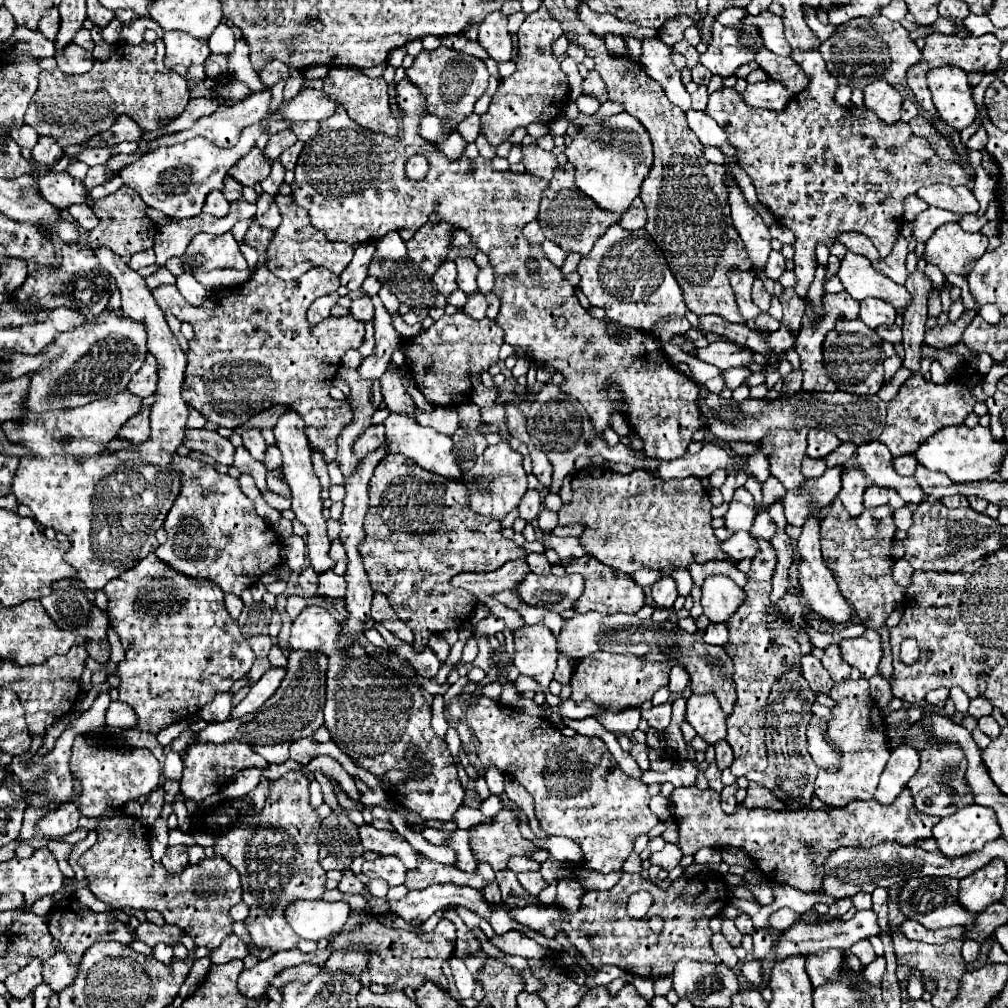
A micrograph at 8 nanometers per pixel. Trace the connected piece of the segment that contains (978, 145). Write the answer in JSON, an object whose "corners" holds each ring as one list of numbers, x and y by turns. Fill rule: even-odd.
{"corners":[[979,128,979,132,975,136,971,136,971,140,965,144,969,150,985,150,987,144,987,134,983,128]]}

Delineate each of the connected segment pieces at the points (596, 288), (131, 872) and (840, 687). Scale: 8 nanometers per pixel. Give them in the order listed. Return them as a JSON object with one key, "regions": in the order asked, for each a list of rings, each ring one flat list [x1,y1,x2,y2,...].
{"regions":[[[619,224,609,226,605,236,601,236,593,250,581,260,579,274,579,286,591,306,603,308,607,318,619,322,621,326,649,330,659,318,685,316,687,312,681,288,645,228,625,230]],[[127,814,107,816,107,818,101,818,95,832,97,832,97,842,77,860,77,864,87,874,89,890,95,894,95,898,115,908,131,906,135,910,157,910,163,914,167,924,177,924,193,938,197,946,205,946,207,950,217,950,223,938,233,932,231,930,233,920,229,916,229,910,241,902,241,880,237,870,233,870,233,866,225,858,213,856,213,858,203,858,199,864,193,864,193,884,189,884,187,868,191,864,187,864,179,874,169,874,161,862,155,862,151,858,151,850,145,840,149,838,149,828,139,818,133,818]],[[849,678,849,682,835,684,829,696,837,702,837,706,831,710,833,720,829,720,827,738,833,746,841,748,843,758,841,758,839,770,819,770,817,782,815,782,815,794,827,806,847,806,849,802,853,802,861,796,873,796,875,794,875,788,879,784,879,776,885,770,885,764,889,760,889,748,887,748,887,742,885,742,885,722,881,718,881,710,875,706,875,702,869,694,869,682,865,678,859,678,859,680]]]}

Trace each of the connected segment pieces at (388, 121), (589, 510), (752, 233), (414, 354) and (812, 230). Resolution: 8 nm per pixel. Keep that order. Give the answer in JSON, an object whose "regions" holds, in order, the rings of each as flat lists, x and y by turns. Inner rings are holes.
{"regions":[[[341,66,341,68,329,70,329,74,323,78,323,90,331,98,337,98,337,102,347,110,349,118,353,118,363,128,377,130,377,132,383,132,389,136,397,136,397,120,391,114,389,96,387,96,387,82,383,78,367,78,357,68]],[[587,466,579,470,573,480,571,480,571,490,573,496,567,504,561,506,559,510,559,524,573,524,573,522,585,522,587,530,581,534,583,546,587,554,595,556,599,562,621,570,625,574,631,574,639,568,651,568,651,570,661,570,667,566,679,566,687,568,693,582,701,586,701,582,707,576,713,574,723,574,729,576,737,586,745,586,747,576,729,560,723,560,725,556,721,554,719,540,713,536,711,528,711,500,709,492,701,486,699,478,677,478,677,480,659,480,653,478,653,474,645,470,633,470,631,474,617,474,607,466]],[[725,178,725,188,729,194,731,206,731,220,741,240,745,242,745,250,749,258,753,258,753,266,766,266,769,252,771,252,771,234,763,218,747,204,741,188,733,178]],[[457,312,453,316,445,314,429,330,423,330,417,336,409,338,409,342,405,342,405,346,403,346,403,350,405,350,405,356,407,356,409,368,413,372,415,384,423,392,423,396,433,406,447,406,449,408,449,406,461,404,461,400,467,400,467,396,463,396,463,394,471,392,471,376,479,376,485,370,485,366,495,364,499,360,501,344,503,344,503,330,493,320,489,320,489,318,473,320,465,312]],[[794,49,790,57,807,74,809,86,793,94,789,104,781,112,745,106,745,102,741,102,741,94,733,88,721,88,713,92,709,96,705,112,727,132,729,144,735,148,735,158,739,166,749,174,757,190,759,202,771,210,771,214,781,226,793,230,793,234,797,236,797,242,793,244,793,272,797,274,795,292,801,298,805,298,815,278,815,246,819,242,831,246,835,244,837,234,855,230,871,238,879,254,887,256,897,240,899,222,903,218,903,200,909,194,915,194,921,186,929,186,935,182,947,186,969,184,971,176,967,166,959,162,941,162,937,154,933,154,929,142,925,142,925,138,917,138,915,134,911,134,909,124,905,124,903,120,895,124,885,124,871,110,867,112,867,116,857,118,851,114,849,108,835,104,833,94,837,88,837,80,827,70,819,50,805,52]]]}

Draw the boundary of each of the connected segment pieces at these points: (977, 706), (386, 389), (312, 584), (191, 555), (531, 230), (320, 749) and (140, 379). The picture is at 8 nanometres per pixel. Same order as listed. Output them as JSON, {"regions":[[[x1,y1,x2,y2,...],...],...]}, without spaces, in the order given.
{"regions":[[[979,696,979,698,973,698,973,700,971,700,971,706,969,706,969,714,971,714,971,716,981,718,981,716,985,716,985,714,989,714,989,712,991,712,991,702,989,702,987,698]],[[407,364,399,366,399,372,387,370,379,380,381,380,381,388,383,388,383,400,387,404,387,408,391,412,397,414,405,414,409,418,415,418,415,402,411,398,411,394,405,390,401,376,407,372]],[[311,566,303,568,303,572,299,574,299,586,303,588,305,596,315,596,315,590,317,590,317,574,313,574,313,568]],[[179,454,177,458,173,458,173,468,183,474,183,486,163,526,169,540,155,550,155,556,187,578,211,580,225,594,231,592,241,596,245,588,251,588,263,574,271,572,281,562,279,544,273,530,269,534,269,524,255,512,255,504,241,492,239,482,229,474,219,474,213,466,203,464,201,460,193,460,191,456,181,458]],[[537,220,529,222,529,224,523,228,523,234,525,234,525,238,527,238,529,242,543,242,543,240,545,240,545,232,541,230,541,226,539,226]],[[303,738,303,740,293,740,291,742,291,760,299,762,299,764,309,764,315,756,331,756,335,758,353,778,357,778,357,766,353,766,353,762,349,762,349,756,341,752,341,748,335,748,335,742,327,742,327,744,317,744,311,742,311,738]],[[147,354,145,364,141,366,139,372,133,374,127,388,139,398,147,398,155,392,155,388,157,388,157,358,153,358,153,354]]]}

